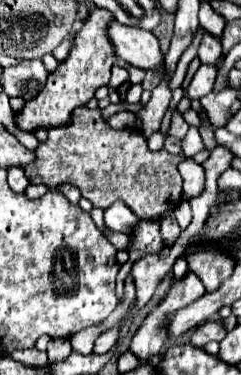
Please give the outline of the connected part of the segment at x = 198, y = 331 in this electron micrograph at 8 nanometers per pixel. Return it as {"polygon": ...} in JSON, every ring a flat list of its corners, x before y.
{"polygon":[[203,322,199,324,195,330,193,330,193,336,191,336,191,344,197,346,197,348,203,348,207,342,211,340,217,340,221,342,221,338,225,338,225,328,221,328,219,322]]}

